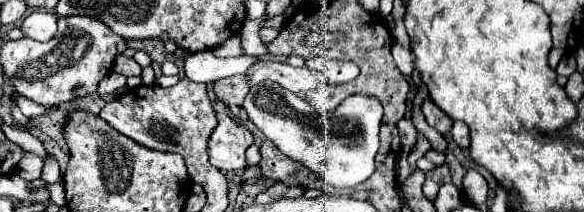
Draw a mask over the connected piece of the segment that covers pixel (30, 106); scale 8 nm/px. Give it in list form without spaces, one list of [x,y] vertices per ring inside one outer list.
[[[16,94],[16,100],[18,100],[20,110],[22,110],[24,116],[42,116],[44,110],[46,110],[44,106],[40,106],[40,104],[36,104],[36,102],[28,100],[28,98],[22,98],[22,96],[18,96],[18,94]]]

